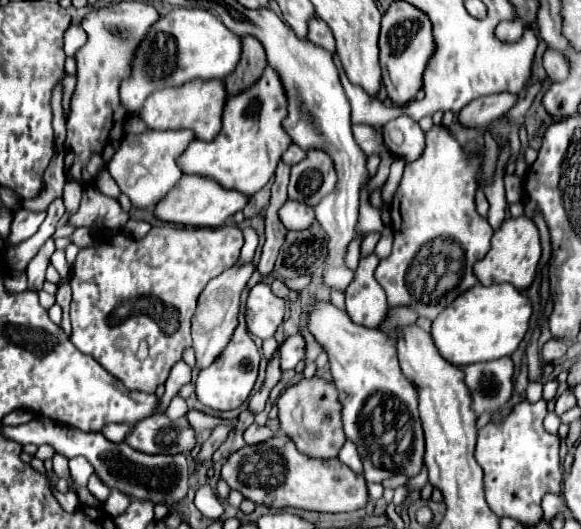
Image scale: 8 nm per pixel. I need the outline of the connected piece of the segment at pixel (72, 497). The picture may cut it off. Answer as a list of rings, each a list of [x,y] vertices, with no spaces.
[[[52,483],[52,485],[50,485],[50,489],[52,489],[54,497],[58,499],[58,503],[64,507],[64,511],[68,511],[68,513],[74,513],[74,511],[78,509],[78,505],[80,505],[80,499],[78,499],[78,495],[76,495],[76,493],[72,493],[72,491],[68,491],[68,493],[60,493],[60,491],[56,489],[56,483]]]

